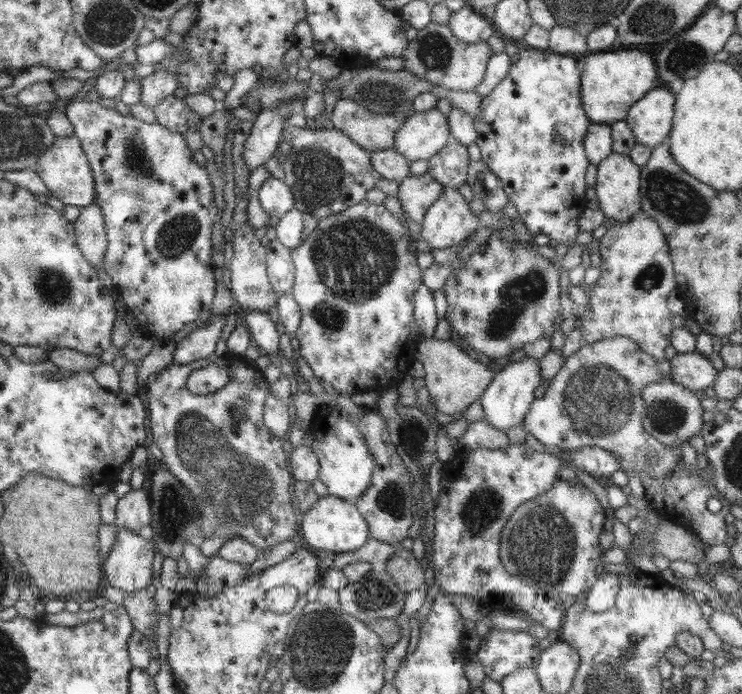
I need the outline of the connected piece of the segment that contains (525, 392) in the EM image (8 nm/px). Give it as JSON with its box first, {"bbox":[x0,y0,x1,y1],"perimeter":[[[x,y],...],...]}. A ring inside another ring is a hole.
{"bbox":[480,357,546,430],"perimeter":[[[524,357],[522,361],[509,360],[504,363],[504,368],[495,372],[485,393],[481,396],[480,402],[484,409],[484,419],[490,426],[498,430],[510,430],[514,426],[522,424],[525,420],[530,405],[535,399],[534,390],[546,381],[540,376],[540,359]]]}

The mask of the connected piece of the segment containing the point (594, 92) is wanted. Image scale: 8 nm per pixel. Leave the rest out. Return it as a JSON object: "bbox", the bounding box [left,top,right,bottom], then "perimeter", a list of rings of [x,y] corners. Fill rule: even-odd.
{"bbox":[581,50,658,124],"perimeter":[[[606,50],[588,54],[581,72],[581,101],[591,122],[608,124],[625,120],[629,108],[640,100],[652,86],[658,86],[654,50]]]}

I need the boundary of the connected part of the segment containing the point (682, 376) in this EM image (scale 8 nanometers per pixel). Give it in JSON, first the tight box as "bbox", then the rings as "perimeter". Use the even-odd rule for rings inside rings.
{"bbox":[669,351,719,391],"perimeter":[[[696,351],[677,353],[669,361],[671,380],[692,391],[712,387],[719,373],[710,359]]]}

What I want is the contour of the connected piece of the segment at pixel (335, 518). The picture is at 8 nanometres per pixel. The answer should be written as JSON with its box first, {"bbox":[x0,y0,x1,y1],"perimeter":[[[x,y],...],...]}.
{"bbox":[301,496,369,552],"perimeter":[[[337,496],[319,497],[309,511],[303,513],[301,523],[302,544],[308,549],[330,552],[348,552],[360,548],[369,538],[369,526],[360,514],[355,501],[347,501]]]}

